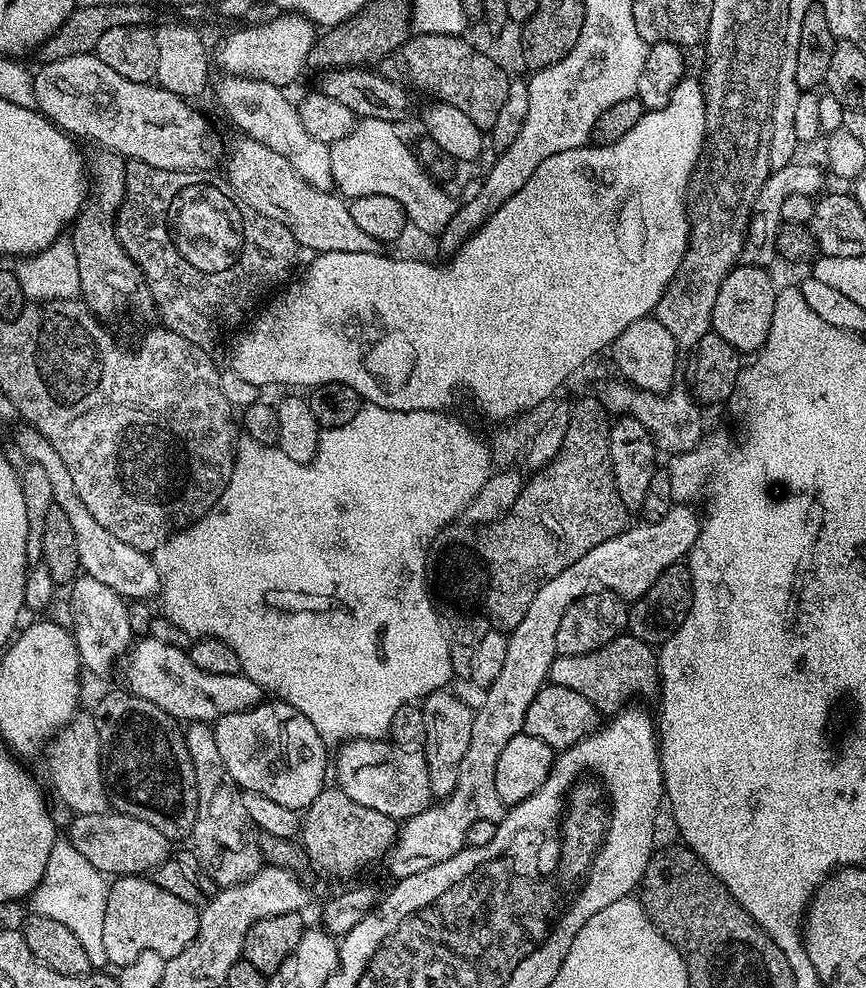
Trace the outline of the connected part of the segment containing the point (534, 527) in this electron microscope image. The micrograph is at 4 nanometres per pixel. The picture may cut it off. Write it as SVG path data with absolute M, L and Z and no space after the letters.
M595 395L578 401L574 406L571 405L568 413L568 425L566 426L566 438L562 438L562 446L560 447L559 454L544 468L531 473L532 481L530 481L529 484L527 481L527 483L521 487L514 506L510 506L510 510L505 516L501 516L500 519L495 520L494 523L487 525L487 527L479 533L481 536L478 552L482 557L483 563L486 565L486 576L490 581L490 587L486 592L486 600L488 596L486 620L495 631L510 634L518 626L518 622L522 622L522 618L526 618L526 610L530 610L530 602L534 602L536 592L547 580L554 578L558 574L562 574L562 570L566 570L566 566L574 566L574 562L578 562L578 558L590 554L590 550L594 550L594 546L602 546L602 542L610 542L610 538L622 534L624 529L629 527L630 520L628 520L628 516L630 516L630 510L622 502L622 498L618 498L618 486L614 486L614 470L610 462L610 442L608 441L609 427L610 413L600 405L599 399L597 399Z

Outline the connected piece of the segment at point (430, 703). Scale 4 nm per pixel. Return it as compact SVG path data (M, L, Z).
M452 690L432 692L423 697L422 707L426 718L426 742L422 755L430 774L430 790L433 797L443 798L449 796L454 786L458 786L458 770L462 766L462 758L466 758L466 746L470 746L474 708L459 700Z

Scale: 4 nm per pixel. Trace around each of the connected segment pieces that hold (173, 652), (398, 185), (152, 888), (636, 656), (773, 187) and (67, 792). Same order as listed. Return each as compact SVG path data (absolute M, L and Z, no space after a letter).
M153 638L137 639L126 653L128 665L124 676L128 679L127 691L146 702L154 702L178 722L202 721L215 723L218 717L252 709L263 703L264 690L244 673L234 675L208 674L198 669L187 651L170 646Z
M372 117L361 119L352 132L346 134L340 141L334 141L329 145L333 185L348 200L371 194L385 194L387 197L394 198L407 210L408 221L414 228L416 226L420 231L433 236L439 235L456 213L458 202L448 191L442 189L445 187L426 174L424 167L417 162L415 151L396 133L396 130L398 130L397 125L390 121L380 121Z
M147 875L121 876L109 883L106 914L102 918L102 946L106 946L106 958L109 965L116 964L117 969L125 968L143 952L153 952L165 958L177 956L182 954L182 950L192 945L192 940L198 934L199 929L200 913L197 905L170 894L170 891L164 890Z
M625 634L606 642L606 646L590 654L557 656L548 671L548 680L582 694L582 698L590 701L601 713L615 714L629 702L635 701L632 700L635 696L655 697L659 693L658 656L653 645Z
M793 162L769 171L764 177L764 184L756 191L752 216L748 219L748 236L744 240L744 249L740 255L740 264L752 264L755 268L768 268L771 260L777 259L776 236L779 234L782 221L782 202L790 198L790 194L802 194L815 197L825 191L824 172L816 164L800 164Z
M77 714L73 716L71 722L56 733L54 742L47 745L46 756L47 752L48 776L52 779L52 788L56 791L57 798L69 808L69 813L85 816L109 811L110 797L104 786L104 773L100 771L100 729L96 727L95 715Z

